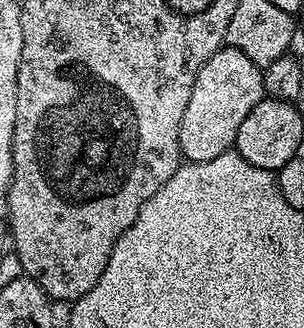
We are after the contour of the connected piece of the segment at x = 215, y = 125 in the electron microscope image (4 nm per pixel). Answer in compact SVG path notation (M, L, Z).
M221 47L198 71L198 79L194 79L194 91L190 91L190 104L182 115L182 127L178 131L178 143L180 155L185 162L209 161L218 159L218 155L229 152L236 144L238 127L242 127L246 115L258 107L258 103L264 100L264 69L256 65L240 50L231 47Z

